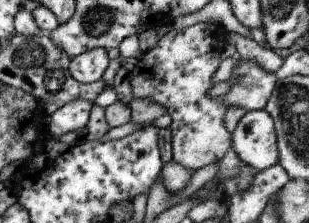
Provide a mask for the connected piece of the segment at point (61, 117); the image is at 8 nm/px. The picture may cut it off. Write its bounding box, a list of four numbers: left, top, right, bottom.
[47,99,92,136]

